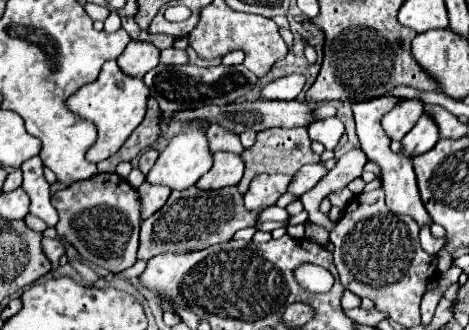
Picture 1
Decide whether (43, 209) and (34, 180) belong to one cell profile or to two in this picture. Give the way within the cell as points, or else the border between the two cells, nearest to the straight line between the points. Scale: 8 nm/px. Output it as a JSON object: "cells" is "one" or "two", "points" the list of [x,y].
{"cells":"one","points":[[44,193]]}

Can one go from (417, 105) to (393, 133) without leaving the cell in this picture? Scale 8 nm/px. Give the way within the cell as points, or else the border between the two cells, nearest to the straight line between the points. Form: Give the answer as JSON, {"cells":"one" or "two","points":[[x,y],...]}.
{"cells":"one","points":[[392,128]]}

